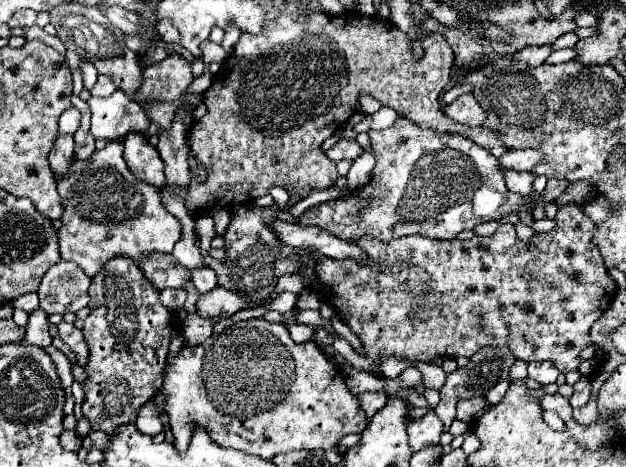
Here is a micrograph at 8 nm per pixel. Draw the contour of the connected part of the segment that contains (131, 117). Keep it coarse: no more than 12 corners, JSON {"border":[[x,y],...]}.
{"border":[[122,90],[92,96],[92,136],[120,140],[146,132],[144,108]]}

